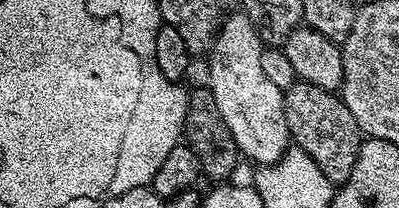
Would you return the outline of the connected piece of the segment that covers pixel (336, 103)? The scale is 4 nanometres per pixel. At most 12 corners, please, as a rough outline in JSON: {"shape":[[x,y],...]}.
{"shape":[[285,91],[292,143],[329,182],[350,178],[363,135],[340,95]]}

